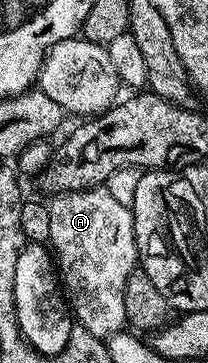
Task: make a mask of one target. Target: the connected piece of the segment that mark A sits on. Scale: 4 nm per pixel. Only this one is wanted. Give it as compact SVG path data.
M106 188L61 194L49 202L49 236L62 289L69 292L74 321L104 340L120 333L127 326L125 280L136 273L139 260L130 209L117 204Z

